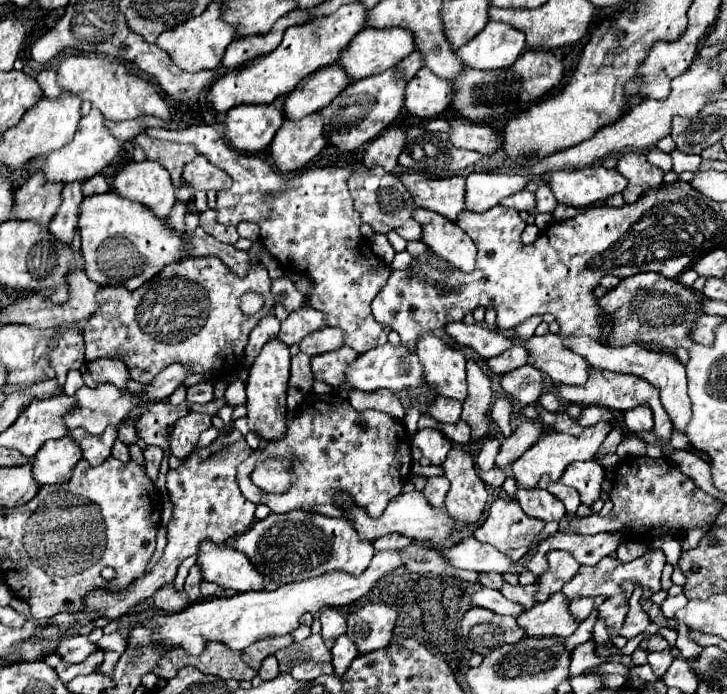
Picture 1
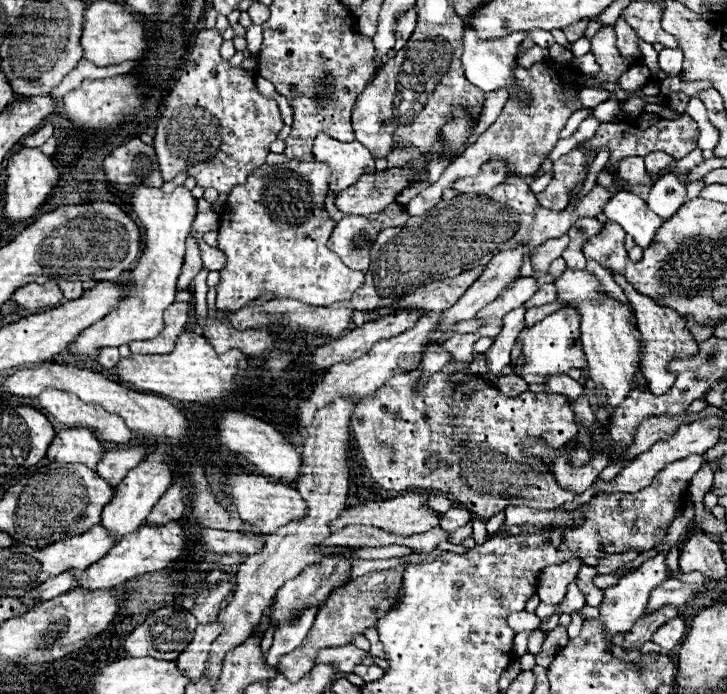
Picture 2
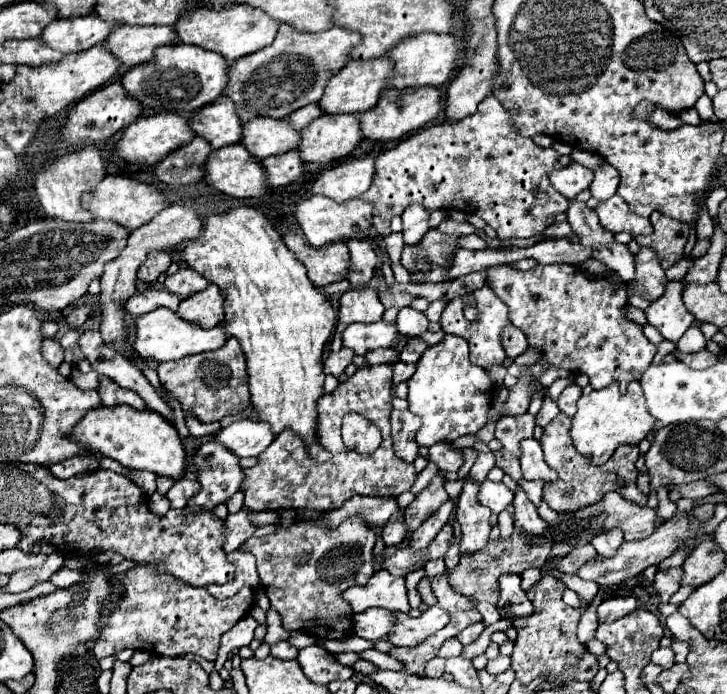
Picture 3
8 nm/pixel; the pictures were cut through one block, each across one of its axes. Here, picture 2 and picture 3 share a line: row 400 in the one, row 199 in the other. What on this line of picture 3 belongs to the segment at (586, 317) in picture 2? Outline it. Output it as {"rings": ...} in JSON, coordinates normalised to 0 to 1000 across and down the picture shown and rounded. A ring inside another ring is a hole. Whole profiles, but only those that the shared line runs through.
{"rings":[[[847,280],[831,291],[823,291],[820,305],[825,311],[825,323],[831,326],[831,331],[836,331],[842,337],[864,334],[864,337],[869,337],[869,343],[875,343],[880,337],[897,337],[894,317],[867,305],[864,294]]]}

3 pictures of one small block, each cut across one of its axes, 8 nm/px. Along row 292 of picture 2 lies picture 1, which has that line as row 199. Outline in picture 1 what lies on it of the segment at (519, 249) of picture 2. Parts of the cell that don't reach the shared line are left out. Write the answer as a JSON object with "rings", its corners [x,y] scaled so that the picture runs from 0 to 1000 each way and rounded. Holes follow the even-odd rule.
{"rings":[[[649,248],[641,256],[641,303],[666,305],[682,297],[691,285],[721,274],[724,256],[710,251],[669,251]]]}

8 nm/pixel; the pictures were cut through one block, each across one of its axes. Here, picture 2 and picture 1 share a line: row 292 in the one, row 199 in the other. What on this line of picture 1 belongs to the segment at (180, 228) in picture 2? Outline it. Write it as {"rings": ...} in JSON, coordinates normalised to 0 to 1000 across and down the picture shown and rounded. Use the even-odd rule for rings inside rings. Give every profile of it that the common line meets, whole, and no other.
{"rings":[[[198,231],[173,236],[154,268],[162,282],[198,294],[215,314],[228,314],[242,291],[234,251],[217,233]]]}

